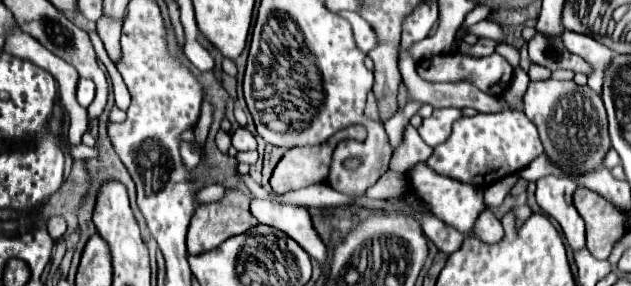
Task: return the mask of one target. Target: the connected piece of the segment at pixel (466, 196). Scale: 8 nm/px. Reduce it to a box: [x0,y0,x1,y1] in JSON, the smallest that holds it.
[408,163,484,231]

